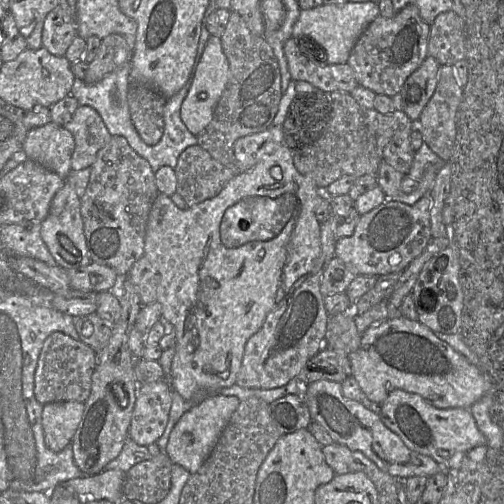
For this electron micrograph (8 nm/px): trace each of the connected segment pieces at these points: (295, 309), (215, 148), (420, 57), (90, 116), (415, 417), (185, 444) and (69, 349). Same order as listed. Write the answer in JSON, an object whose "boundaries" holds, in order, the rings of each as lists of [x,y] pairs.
{"boundaries":[[[[336,216],[321,223],[321,255],[313,270],[300,277],[277,308],[269,312],[262,327],[247,341],[236,384],[243,388],[273,389],[296,379],[309,360],[325,342],[328,313],[320,291],[321,278],[329,261],[335,256]]],[[[235,11],[231,12],[221,43],[229,62],[229,80],[211,122],[197,135],[197,139],[201,148],[237,175],[241,171],[234,155],[235,141],[272,126],[282,98],[281,73],[277,58],[265,37],[253,34]]],[[[409,4],[392,18],[379,15],[373,20],[358,37],[347,63],[360,86],[392,97],[428,56],[429,34],[430,25],[421,18],[418,7]]],[[[79,105],[64,127],[73,135],[75,142],[71,156],[72,170],[91,167],[99,150],[112,137],[99,113],[87,105]]],[[[402,389],[389,392],[381,403],[379,416],[409,449],[431,457],[445,469],[457,468],[464,455],[473,448],[487,446],[486,439],[469,409],[437,408],[420,395]]],[[[215,393],[186,411],[172,429],[165,449],[172,463],[182,466],[191,475],[195,474],[212,453],[239,404],[236,396]]],[[[53,332],[44,341],[34,374],[34,396],[42,405],[54,402],[85,403],[91,391],[98,354],[87,344],[63,332]]]]}

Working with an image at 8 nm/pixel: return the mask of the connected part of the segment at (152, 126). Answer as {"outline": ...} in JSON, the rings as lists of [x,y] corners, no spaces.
{"outline":[[[130,84],[127,100],[131,120],[147,145],[156,145],[164,132],[164,107],[167,99],[153,86]]]}

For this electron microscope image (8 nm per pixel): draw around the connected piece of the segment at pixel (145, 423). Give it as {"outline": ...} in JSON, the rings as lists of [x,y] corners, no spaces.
{"outline":[[[165,379],[139,385],[129,437],[141,446],[157,443],[168,423],[171,405],[171,386]]]}

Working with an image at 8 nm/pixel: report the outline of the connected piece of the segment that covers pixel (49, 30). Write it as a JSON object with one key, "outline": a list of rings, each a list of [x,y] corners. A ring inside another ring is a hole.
{"outline":[[[56,6],[45,17],[41,40],[42,46],[51,54],[65,56],[77,35],[77,22],[60,6]]]}

